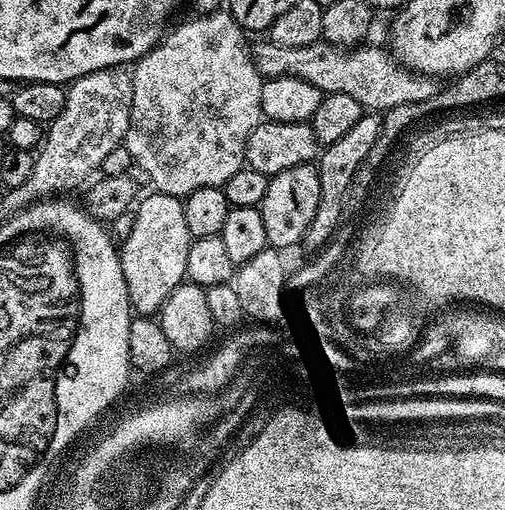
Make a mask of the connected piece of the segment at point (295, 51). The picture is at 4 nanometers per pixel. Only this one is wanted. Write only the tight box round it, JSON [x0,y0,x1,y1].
[250,38,437,110]

